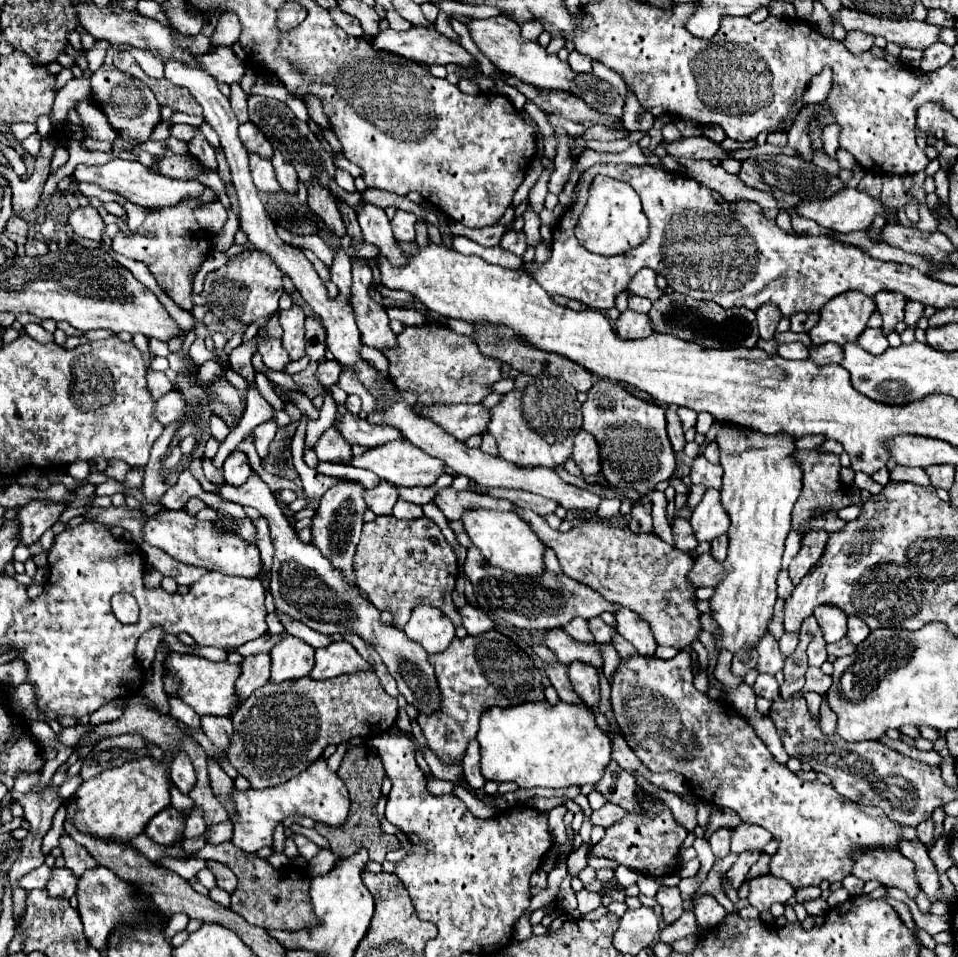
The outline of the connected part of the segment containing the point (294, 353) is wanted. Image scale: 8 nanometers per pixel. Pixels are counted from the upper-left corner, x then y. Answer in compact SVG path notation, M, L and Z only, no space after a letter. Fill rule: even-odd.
M292 305L292 309L288 309L288 311L278 311L278 317L280 317L280 325L284 329L282 345L288 351L290 359L296 361L304 355L304 321L306 321L306 313L298 305Z

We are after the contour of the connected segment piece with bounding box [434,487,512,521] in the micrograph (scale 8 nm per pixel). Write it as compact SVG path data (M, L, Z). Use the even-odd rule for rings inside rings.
M446 487L436 493L434 503L442 509L442 513L450 519L456 521L464 511L474 511L476 507L486 507L486 509L500 509L500 511L510 511L510 503L504 499L494 499L488 495L478 495L474 491L456 491L452 487Z

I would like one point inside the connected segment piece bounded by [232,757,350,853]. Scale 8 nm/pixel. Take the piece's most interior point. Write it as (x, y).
(318, 793)

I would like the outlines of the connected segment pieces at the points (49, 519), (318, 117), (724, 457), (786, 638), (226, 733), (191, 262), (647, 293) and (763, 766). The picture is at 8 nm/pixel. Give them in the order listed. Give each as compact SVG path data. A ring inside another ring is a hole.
M32 501L24 505L18 515L18 543L24 547L30 547L40 539L40 535L50 529L60 513L64 511L64 503L54 505L54 503L44 503L44 501Z
M306 97L304 101L306 101L306 107L308 107L310 117L312 117L320 127L328 127L328 119L326 119L326 115L324 115L324 111L322 111L320 101L318 101L316 97Z
M722 427L716 437L720 445L720 465L724 469L724 487L722 487L722 507L730 517L728 529L728 557L724 565L724 577L716 585L710 603L710 617L718 625L718 633L714 633L716 651L724 649L732 655L736 651L750 651L768 631L768 623L774 617L776 603L776 577L780 573L780 561L784 553L784 541L790 533L790 515L802 491L802 471L792 459L794 439L790 435L762 435L750 431L750 435L742 435L736 427Z
M784 633L782 639L778 641L778 645L780 645L780 653L790 657L796 651L796 645L798 645L798 633L792 633L792 635Z
M202 717L202 729L212 745L218 749L220 759L228 761L226 749L232 739L232 721L230 717Z
M188 201L188 203L180 203L176 207L158 209L158 211L166 213L166 219L146 219L138 231L128 231L128 233L118 231L116 237L112 239L112 249L120 255L146 263L150 273L156 277L156 281L168 291L168 295L174 299L174 303L180 305L182 309L192 309L190 271L198 269L212 249L210 237L202 231L202 227L192 217L194 207L196 207L196 203Z
M652 269L638 271L632 279L632 283L628 285L628 291L642 295L642 297L648 297L650 301L658 299L662 295L662 291L656 287L656 271L652 271Z
M680 651L670 661L656 657L632 657L628 661L620 661L612 679L612 709L614 717L618 717L626 743L652 773L678 771L688 781L692 793L702 801L734 809L744 823L760 825L780 839L780 849L770 861L770 873L786 879L794 889L820 885L822 881L842 881L852 873L854 853L874 847L898 847L902 839L916 839L916 827L894 823L878 807L852 803L850 799L838 795L832 785L804 781L792 773L786 763L778 763L754 733L752 725L736 713L734 707L710 701L694 687L688 651Z

